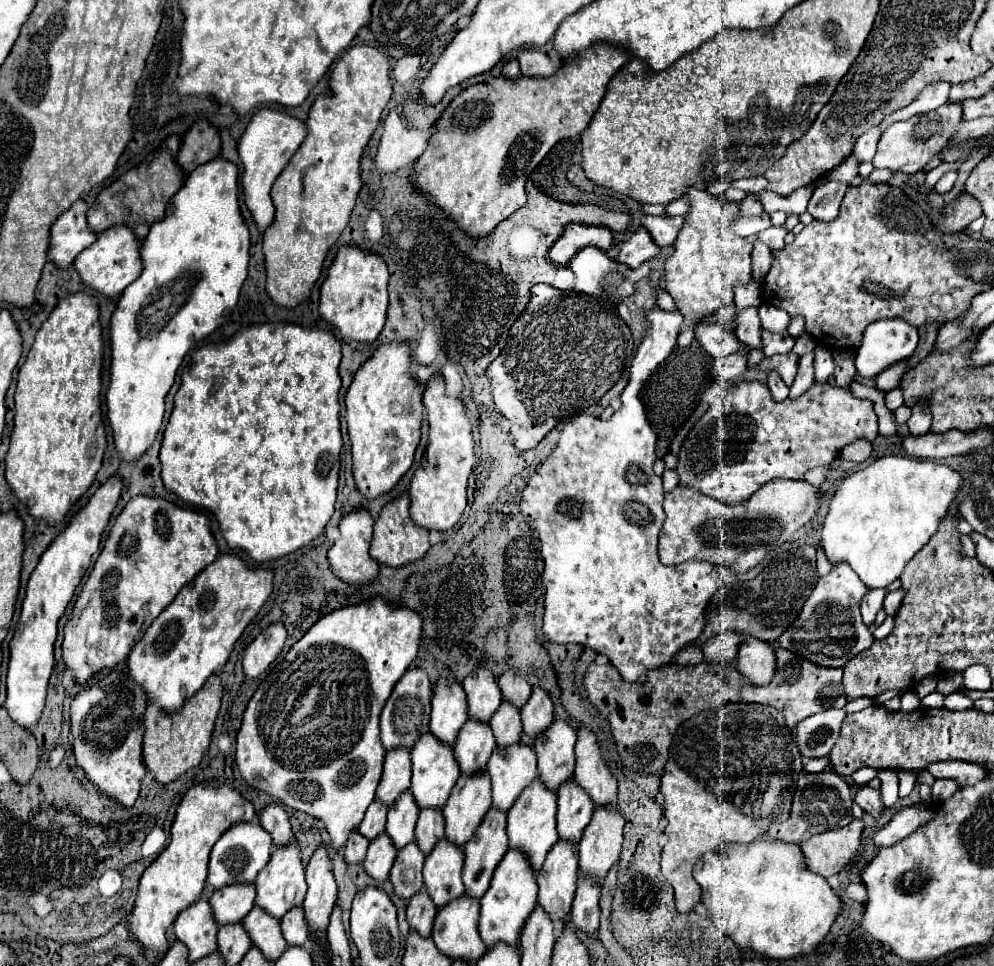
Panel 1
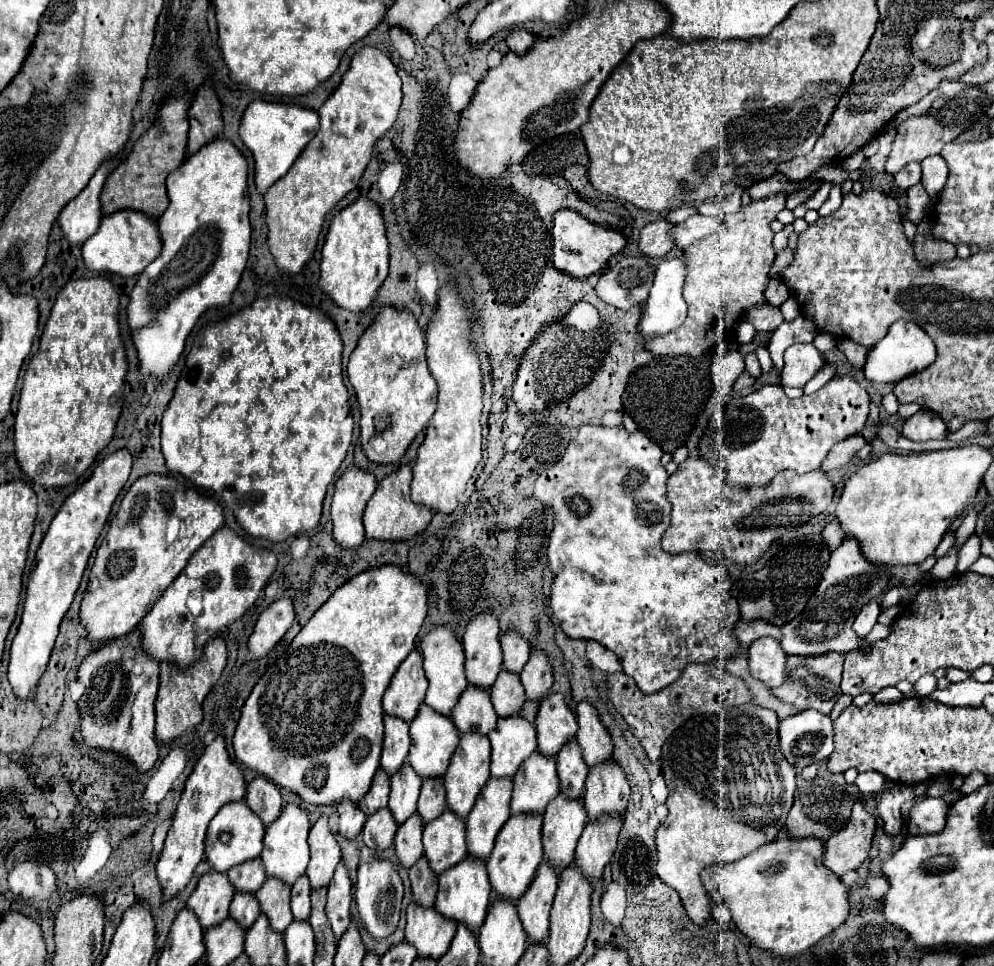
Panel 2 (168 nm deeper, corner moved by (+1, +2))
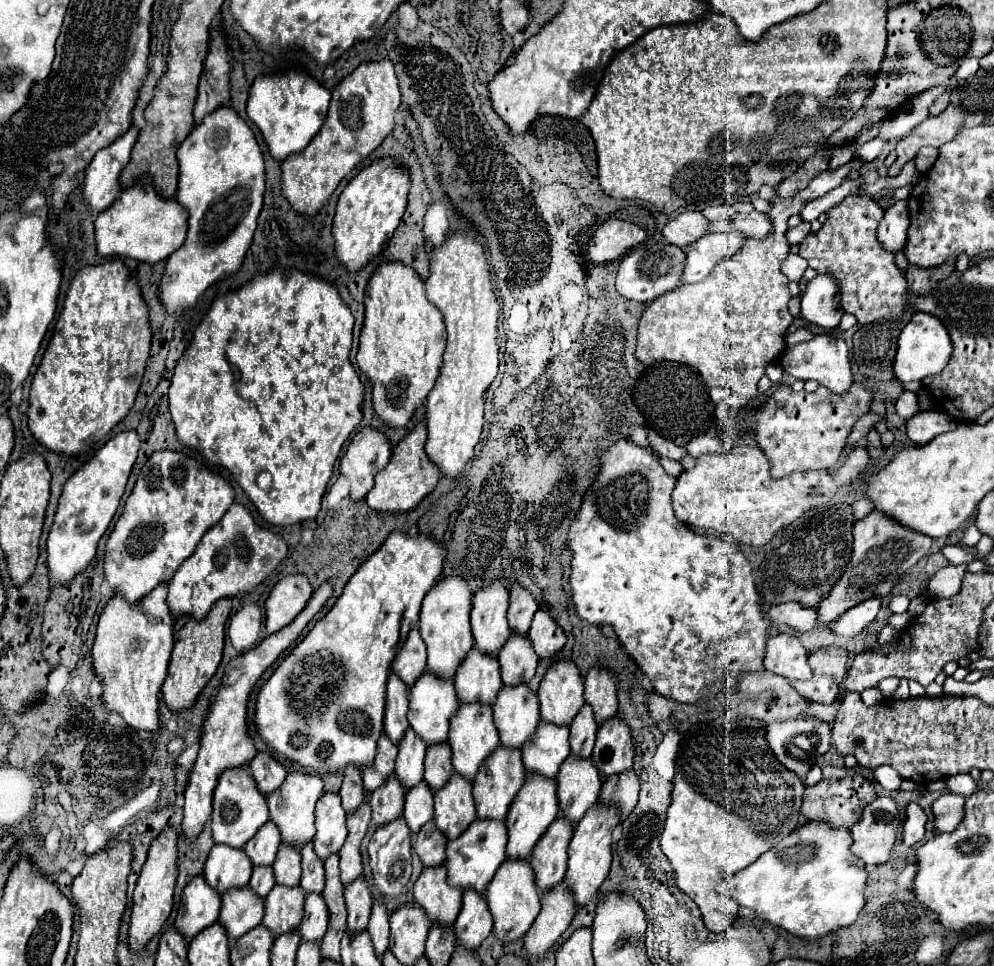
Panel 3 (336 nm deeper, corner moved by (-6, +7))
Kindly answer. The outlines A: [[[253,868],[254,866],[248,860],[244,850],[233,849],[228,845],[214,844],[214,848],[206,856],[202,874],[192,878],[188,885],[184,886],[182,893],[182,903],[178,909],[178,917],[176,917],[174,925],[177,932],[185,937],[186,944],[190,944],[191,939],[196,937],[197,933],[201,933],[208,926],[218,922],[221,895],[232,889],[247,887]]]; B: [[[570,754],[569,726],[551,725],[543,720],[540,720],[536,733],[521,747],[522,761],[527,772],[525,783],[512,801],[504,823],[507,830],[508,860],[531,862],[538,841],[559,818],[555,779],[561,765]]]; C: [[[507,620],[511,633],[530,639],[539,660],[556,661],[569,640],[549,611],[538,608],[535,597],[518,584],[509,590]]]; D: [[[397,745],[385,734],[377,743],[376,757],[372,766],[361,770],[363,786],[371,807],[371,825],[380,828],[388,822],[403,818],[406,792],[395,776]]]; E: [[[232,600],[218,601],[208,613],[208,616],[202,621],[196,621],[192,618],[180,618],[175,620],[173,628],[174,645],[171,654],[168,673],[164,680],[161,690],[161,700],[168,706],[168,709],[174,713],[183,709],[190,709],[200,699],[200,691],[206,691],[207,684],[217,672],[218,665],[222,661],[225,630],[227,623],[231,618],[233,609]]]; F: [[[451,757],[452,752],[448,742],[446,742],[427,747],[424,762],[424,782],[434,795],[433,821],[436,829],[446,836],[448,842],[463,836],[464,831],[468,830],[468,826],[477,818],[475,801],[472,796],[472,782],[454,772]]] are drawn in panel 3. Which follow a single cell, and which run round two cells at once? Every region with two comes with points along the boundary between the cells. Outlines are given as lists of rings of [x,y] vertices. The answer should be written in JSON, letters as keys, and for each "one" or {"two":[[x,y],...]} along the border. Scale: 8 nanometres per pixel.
{"A":{"two":[[202,874],[203,880],[220,896]]},"B":{"two":[[527,773],[540,774],[554,780]]},"C":{"two":[[538,608],[532,618],[527,637]]},"D":{"two":[[394,774],[381,785],[368,795]]},"E":"one","F":{"two":[[454,772],[445,784],[433,792]]}}

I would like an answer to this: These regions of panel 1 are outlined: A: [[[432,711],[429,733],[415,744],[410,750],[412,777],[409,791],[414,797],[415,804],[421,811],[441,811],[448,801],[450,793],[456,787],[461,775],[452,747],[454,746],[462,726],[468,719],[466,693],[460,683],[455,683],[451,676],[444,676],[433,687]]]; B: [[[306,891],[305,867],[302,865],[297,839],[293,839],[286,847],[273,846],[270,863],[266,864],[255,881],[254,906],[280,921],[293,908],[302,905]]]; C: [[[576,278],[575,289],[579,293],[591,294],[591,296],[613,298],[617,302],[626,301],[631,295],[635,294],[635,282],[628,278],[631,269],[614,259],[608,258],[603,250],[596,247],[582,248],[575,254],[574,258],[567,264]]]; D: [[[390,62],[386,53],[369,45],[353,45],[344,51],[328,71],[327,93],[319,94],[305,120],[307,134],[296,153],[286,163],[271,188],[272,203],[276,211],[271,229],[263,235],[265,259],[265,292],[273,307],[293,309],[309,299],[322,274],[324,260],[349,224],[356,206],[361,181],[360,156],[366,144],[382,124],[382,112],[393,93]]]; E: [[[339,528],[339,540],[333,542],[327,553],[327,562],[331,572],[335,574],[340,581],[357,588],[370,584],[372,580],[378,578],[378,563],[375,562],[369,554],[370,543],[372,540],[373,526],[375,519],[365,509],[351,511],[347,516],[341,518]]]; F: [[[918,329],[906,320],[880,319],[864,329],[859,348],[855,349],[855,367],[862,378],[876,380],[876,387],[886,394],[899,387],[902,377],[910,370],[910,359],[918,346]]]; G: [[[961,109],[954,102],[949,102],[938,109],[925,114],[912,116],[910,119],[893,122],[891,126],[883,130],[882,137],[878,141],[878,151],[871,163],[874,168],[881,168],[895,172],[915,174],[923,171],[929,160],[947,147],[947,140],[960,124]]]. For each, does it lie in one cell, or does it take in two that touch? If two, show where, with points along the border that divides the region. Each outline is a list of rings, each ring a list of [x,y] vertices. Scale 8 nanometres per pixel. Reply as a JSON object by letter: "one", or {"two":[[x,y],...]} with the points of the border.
{"A":{"two":[[429,733],[440,742],[451,747]]},"B":"one","C":"one","D":"one","E":"one","F":{"two":[[908,359],[901,359],[896,363],[888,365],[875,377]]},"G":"one"}

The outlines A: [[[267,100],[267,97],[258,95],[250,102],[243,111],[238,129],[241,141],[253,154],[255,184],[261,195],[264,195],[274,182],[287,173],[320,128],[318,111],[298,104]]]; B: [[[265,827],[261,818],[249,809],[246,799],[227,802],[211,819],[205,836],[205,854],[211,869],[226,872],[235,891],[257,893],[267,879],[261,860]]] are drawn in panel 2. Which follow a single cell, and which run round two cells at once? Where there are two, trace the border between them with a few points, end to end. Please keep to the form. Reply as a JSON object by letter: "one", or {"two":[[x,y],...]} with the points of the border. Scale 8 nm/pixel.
{"A":"one","B":{"two":[[259,857],[253,857],[237,863],[227,873]]}}

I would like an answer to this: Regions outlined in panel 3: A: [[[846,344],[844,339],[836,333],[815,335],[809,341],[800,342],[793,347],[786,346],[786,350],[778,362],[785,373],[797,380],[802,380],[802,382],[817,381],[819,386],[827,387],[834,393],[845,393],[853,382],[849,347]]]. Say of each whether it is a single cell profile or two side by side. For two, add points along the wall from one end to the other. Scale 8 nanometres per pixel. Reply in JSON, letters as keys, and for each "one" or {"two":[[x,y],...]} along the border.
{"A":"one"}

